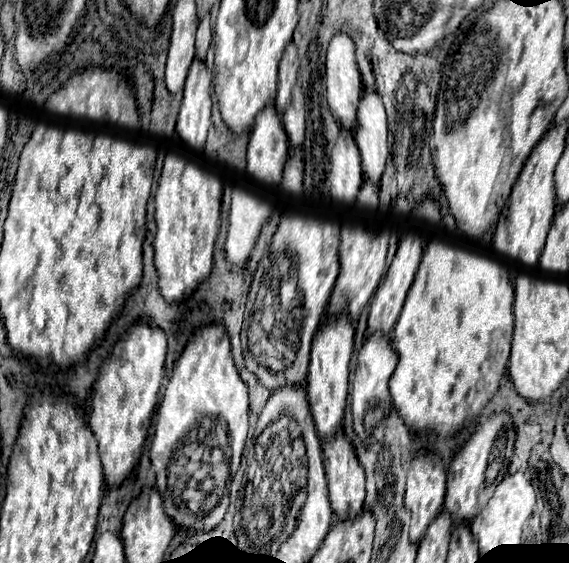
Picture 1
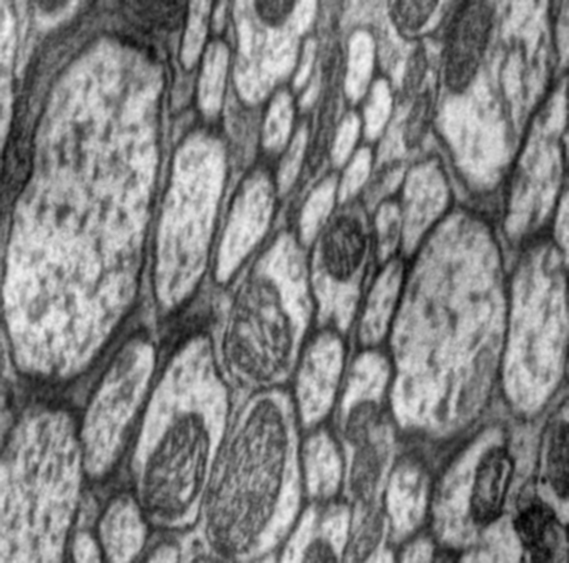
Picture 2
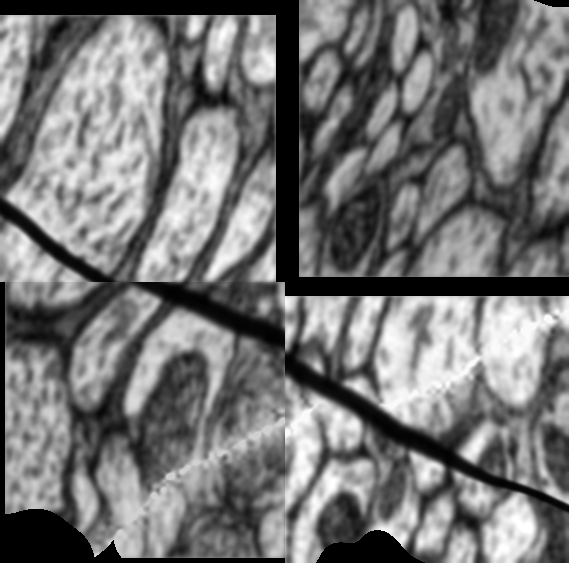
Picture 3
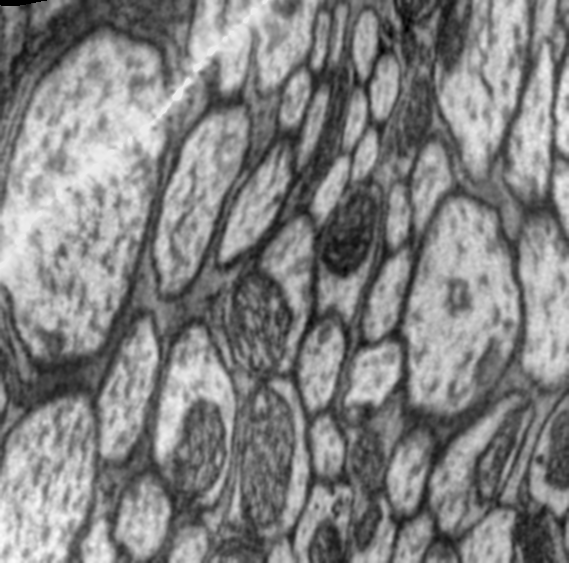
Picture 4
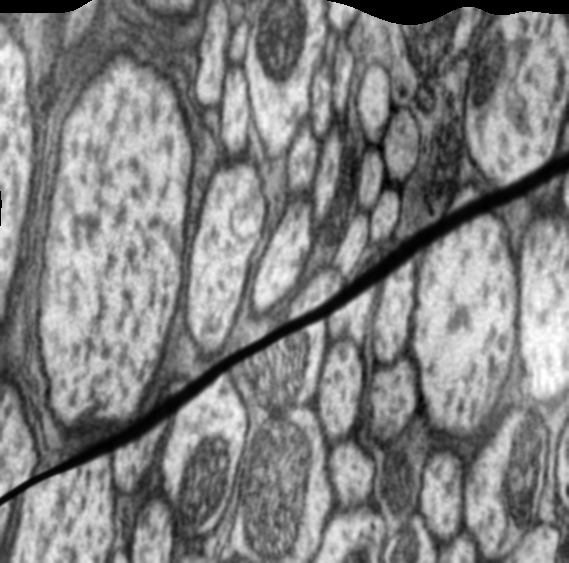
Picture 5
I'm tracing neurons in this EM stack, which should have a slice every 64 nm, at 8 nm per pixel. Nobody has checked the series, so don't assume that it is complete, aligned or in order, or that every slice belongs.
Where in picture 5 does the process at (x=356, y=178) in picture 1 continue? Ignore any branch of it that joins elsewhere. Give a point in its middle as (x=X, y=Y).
(x=372, y=174)

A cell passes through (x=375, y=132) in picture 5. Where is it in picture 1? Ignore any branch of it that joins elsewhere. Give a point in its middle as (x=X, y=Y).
(x=343, y=81)

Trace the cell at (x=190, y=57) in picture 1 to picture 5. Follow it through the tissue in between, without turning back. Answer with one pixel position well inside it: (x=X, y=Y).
(x=213, y=47)

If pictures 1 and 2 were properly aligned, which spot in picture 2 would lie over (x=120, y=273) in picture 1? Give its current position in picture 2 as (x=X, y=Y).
(x=121, y=299)

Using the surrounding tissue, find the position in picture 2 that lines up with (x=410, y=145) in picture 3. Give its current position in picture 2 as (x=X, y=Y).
(x=379, y=162)

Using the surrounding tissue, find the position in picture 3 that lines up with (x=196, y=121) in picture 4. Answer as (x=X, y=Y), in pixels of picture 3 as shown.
(x=185, y=107)

